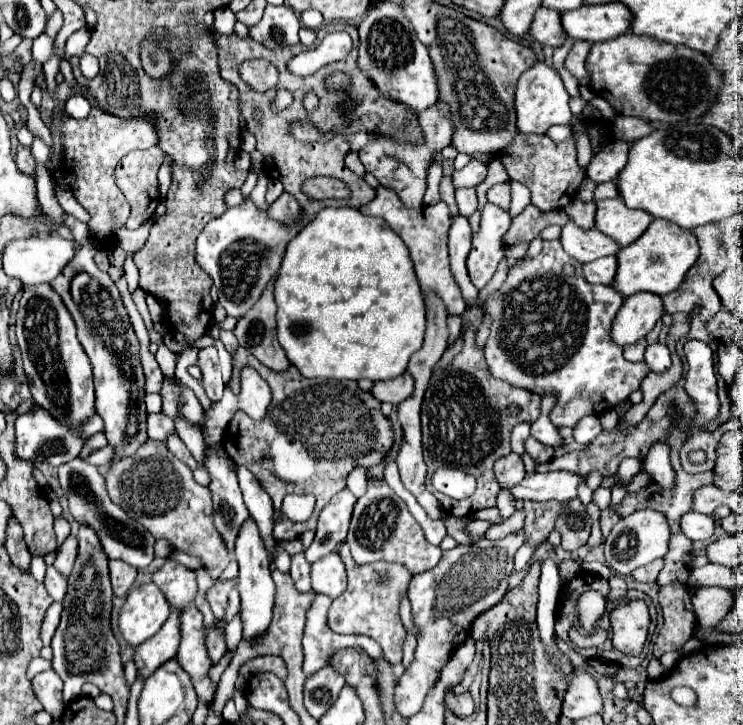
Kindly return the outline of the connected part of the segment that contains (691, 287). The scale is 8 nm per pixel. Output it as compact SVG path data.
M707 224L707 226L699 226L699 228L693 228L691 230L695 236L697 236L697 242L699 242L699 248L701 248L701 254L697 258L697 262L689 268L689 272L685 274L685 280L681 282L681 286L675 290L675 292L669 292L667 296L663 296L663 308L665 312L669 314L675 314L679 310L683 310L685 314L691 314L691 310L699 310L695 316L693 316L693 322L691 322L691 332L689 336L685 336L683 340L677 342L677 354L683 358L683 344L687 340L703 340L707 344L711 344L713 352L717 350L715 346L715 338L709 336L709 332L705 330L705 322L715 316L715 312L719 312L721 308L721 300L713 288L713 280L715 276L719 276L719 272L723 272L727 268L727 254L725 254L725 248L721 244L723 240L723 230L719 224Z

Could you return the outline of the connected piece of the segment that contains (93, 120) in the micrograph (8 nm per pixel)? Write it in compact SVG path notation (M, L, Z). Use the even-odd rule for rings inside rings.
M93 108L89 118L73 120L63 118L59 128L63 136L63 170L75 176L73 196L89 212L91 220L87 222L91 236L101 240L103 246L113 248L117 230L125 228L129 218L129 204L119 192L113 180L113 170L117 162L131 150L147 150L157 144L157 130L151 118L117 118L109 116L103 110Z

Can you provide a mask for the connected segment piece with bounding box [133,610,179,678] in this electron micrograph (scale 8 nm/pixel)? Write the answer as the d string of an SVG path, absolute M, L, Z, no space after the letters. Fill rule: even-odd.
M171 610L171 616L163 624L163 628L143 646L135 648L133 660L137 666L137 674L141 678L149 678L161 664L171 660L179 648L179 610Z

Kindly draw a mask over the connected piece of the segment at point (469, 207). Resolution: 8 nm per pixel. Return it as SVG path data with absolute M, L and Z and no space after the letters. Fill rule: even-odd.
M459 188L457 190L457 208L459 208L459 214L469 218L475 210L477 210L477 194L475 194L475 188Z

